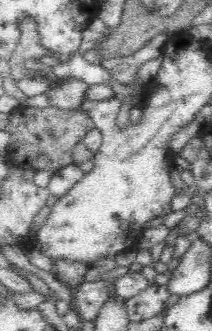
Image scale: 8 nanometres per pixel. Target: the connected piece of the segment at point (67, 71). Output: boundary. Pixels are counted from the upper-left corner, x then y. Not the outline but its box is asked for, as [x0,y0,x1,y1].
[52,51,113,86]

